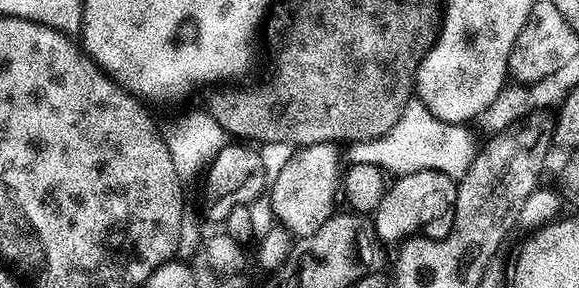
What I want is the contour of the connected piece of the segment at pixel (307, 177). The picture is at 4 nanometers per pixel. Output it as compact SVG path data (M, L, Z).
M328 143L328 144L310 144L304 147L301 147L299 150L293 151L296 152L293 154L292 157L289 158L288 161L285 162L284 165L280 168L280 173L276 176L276 181L271 181L270 184L270 192L272 188L272 212L274 215L277 216L279 227L284 228L286 231L290 232L293 237L296 238L307 238L310 234L314 234L318 231L323 224L327 224L329 220L332 219L334 215L334 209L332 207L336 204L336 196L338 200L338 193L341 191L342 188L342 167L340 168L340 156L336 153L337 145L335 143Z

